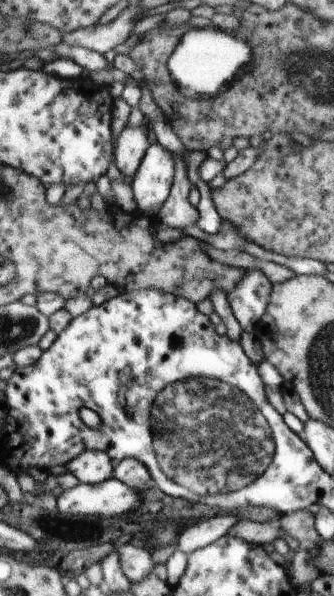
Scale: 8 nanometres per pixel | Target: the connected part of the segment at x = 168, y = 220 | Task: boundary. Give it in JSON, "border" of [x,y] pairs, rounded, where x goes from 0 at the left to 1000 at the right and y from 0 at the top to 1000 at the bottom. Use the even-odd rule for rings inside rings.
{"border":[[[527,258],[524,305],[515,305],[512,329],[491,337],[467,359],[464,371],[491,381],[512,381],[518,386],[584,376],[593,366],[593,354],[584,346],[569,346],[563,324],[569,307],[545,265]]]}

